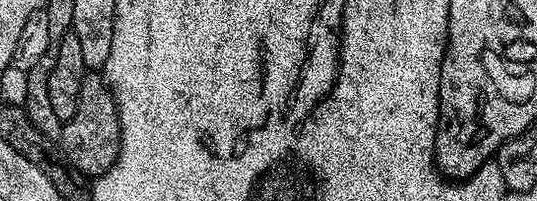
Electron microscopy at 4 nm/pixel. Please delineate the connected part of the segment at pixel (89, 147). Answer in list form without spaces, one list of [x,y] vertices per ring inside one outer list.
[[[87,71],[80,82],[76,114],[72,114],[72,118],[62,126],[61,155],[65,163],[81,172],[83,177],[97,178],[104,175],[116,162],[121,141],[118,107],[114,95],[110,93],[110,85],[106,83],[105,75],[101,71]]]

